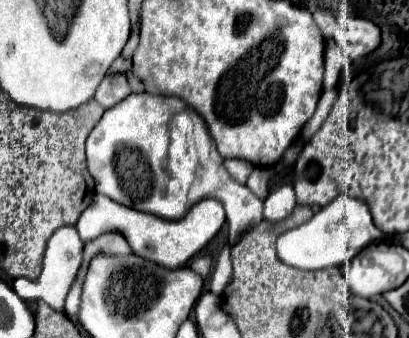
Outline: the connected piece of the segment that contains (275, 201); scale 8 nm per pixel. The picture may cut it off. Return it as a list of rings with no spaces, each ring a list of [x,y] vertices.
[[[278,186],[270,192],[270,196],[264,202],[264,220],[280,222],[292,214],[292,208],[296,208],[296,196],[292,192],[292,186]]]

